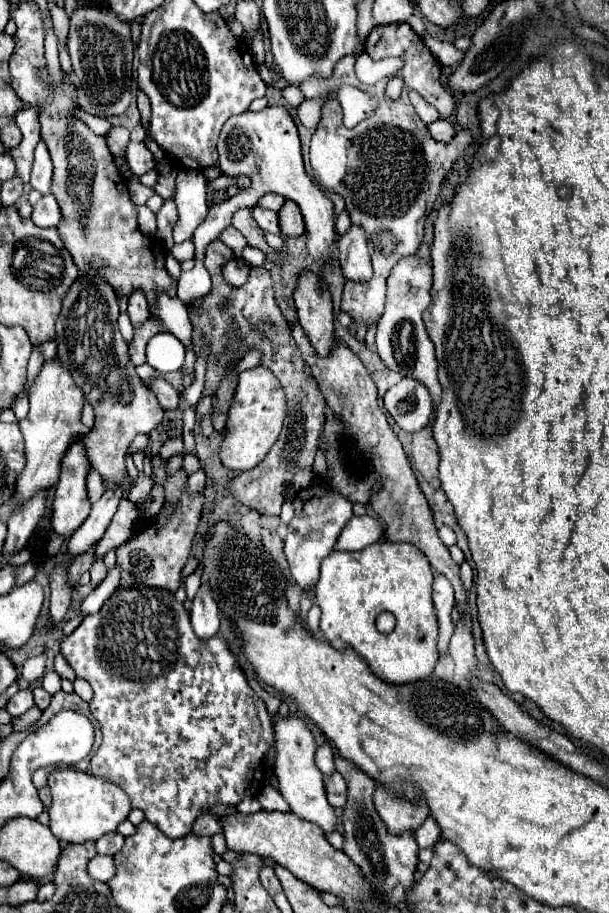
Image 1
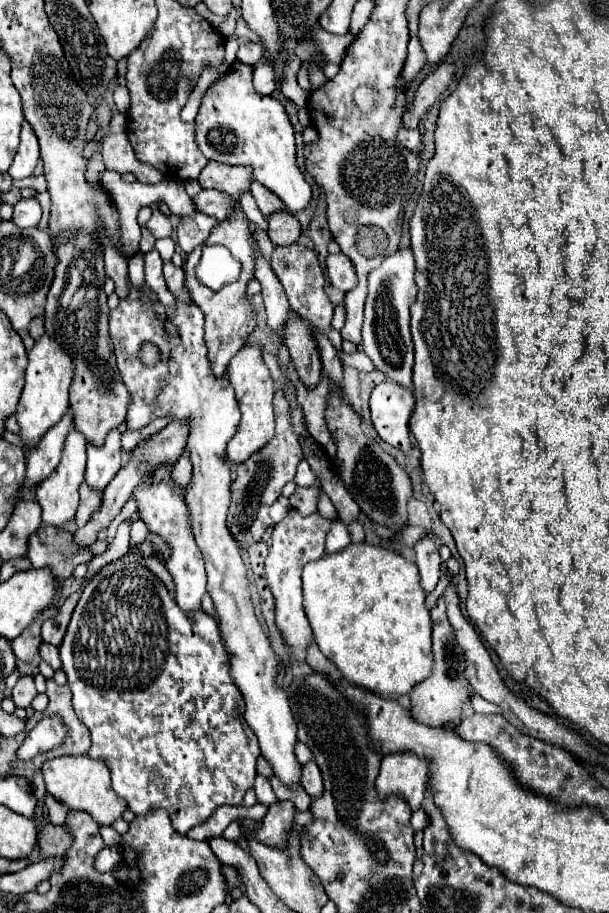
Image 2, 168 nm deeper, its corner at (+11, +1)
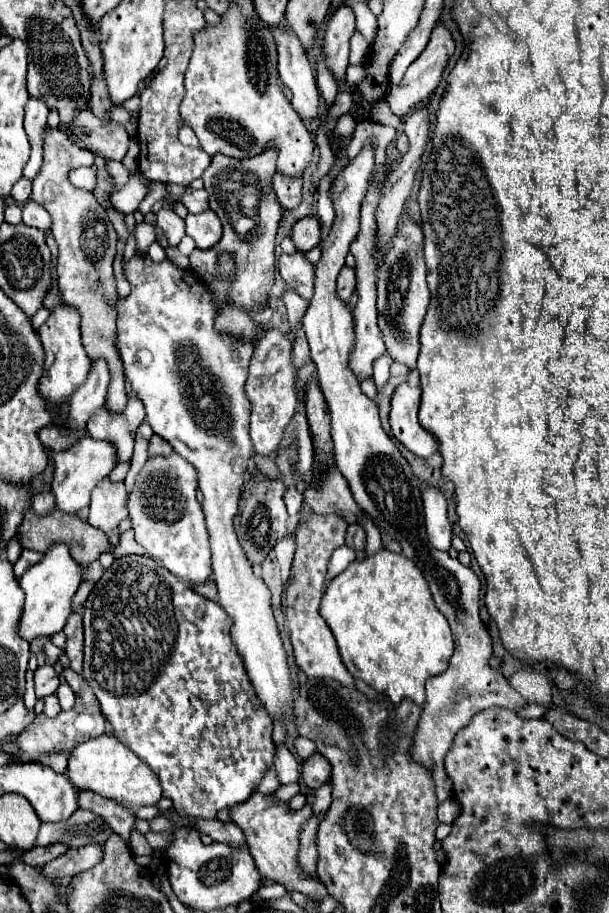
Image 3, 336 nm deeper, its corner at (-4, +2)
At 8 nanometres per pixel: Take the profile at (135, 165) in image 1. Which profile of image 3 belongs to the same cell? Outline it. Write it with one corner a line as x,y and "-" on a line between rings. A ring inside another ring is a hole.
80,110
74,114
70,122
70,132
74,142
80,148
86,148
94,156
102,156
106,160
122,160
128,152
130,136
124,126
116,126
116,122
104,122
92,114
92,110

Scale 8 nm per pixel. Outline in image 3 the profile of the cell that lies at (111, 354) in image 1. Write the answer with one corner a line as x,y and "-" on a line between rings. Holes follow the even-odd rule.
46,126
44,136
44,160
38,176
32,180
32,200
46,206
52,216
52,234
58,242
58,288
64,304
78,306
82,316
82,342
90,358
106,358
110,366
110,386
106,396
106,406
118,412
126,406
126,388
124,388
124,368
116,350
114,326
116,312
112,310
112,302
116,302
116,280
112,272
112,260
116,254
116,230
106,214
106,210
98,204
92,192
80,190
72,186
68,180
68,172
78,166
92,166
94,156
86,150
80,150
60,128
-
92,286
100,286
100,294
90,290

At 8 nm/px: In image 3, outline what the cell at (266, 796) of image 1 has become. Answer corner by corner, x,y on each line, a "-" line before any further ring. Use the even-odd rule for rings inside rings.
286,744
276,746
276,756
274,756
274,768
278,772
280,784
292,784
298,782
298,760
296,756
286,748

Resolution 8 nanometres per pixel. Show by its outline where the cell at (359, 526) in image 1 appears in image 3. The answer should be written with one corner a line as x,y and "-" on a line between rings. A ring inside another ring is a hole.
340,546
340,548
336,548
334,552
332,552
332,556
330,556
330,562
328,562
328,574
326,574
326,584
334,578
334,576
338,576
352,560
356,558
356,552
352,550
352,548
348,548
348,546

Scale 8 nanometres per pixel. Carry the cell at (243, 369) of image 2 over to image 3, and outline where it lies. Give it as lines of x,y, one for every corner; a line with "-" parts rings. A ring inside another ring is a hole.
268,328
254,348
250,362
250,378
246,382
246,394
252,402
250,416
250,438
254,452
272,454
278,450
284,430
296,412
296,390
294,390
294,366
292,366
292,340
278,328

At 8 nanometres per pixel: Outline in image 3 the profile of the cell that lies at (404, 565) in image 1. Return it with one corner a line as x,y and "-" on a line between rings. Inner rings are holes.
380,550
362,562
354,560
324,592
320,614
330,626
344,666
392,704
412,700
424,704
424,682
448,668
454,638
444,614
438,612
420,570
404,558

